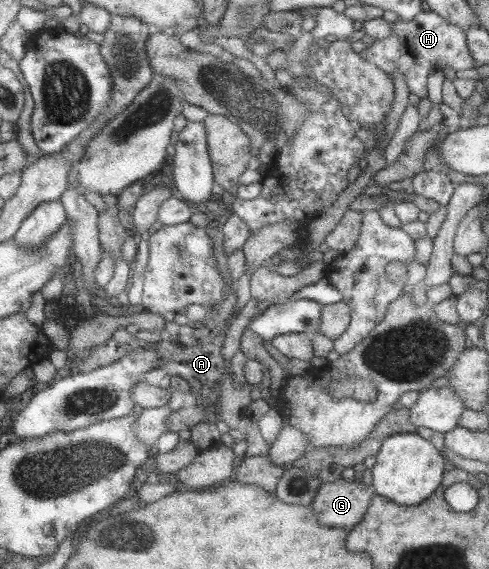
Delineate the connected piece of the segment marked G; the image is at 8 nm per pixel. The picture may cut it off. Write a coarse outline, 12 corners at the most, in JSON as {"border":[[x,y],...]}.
{"border":[[364,482],[321,483],[310,508],[322,527],[349,532],[375,495]]}

